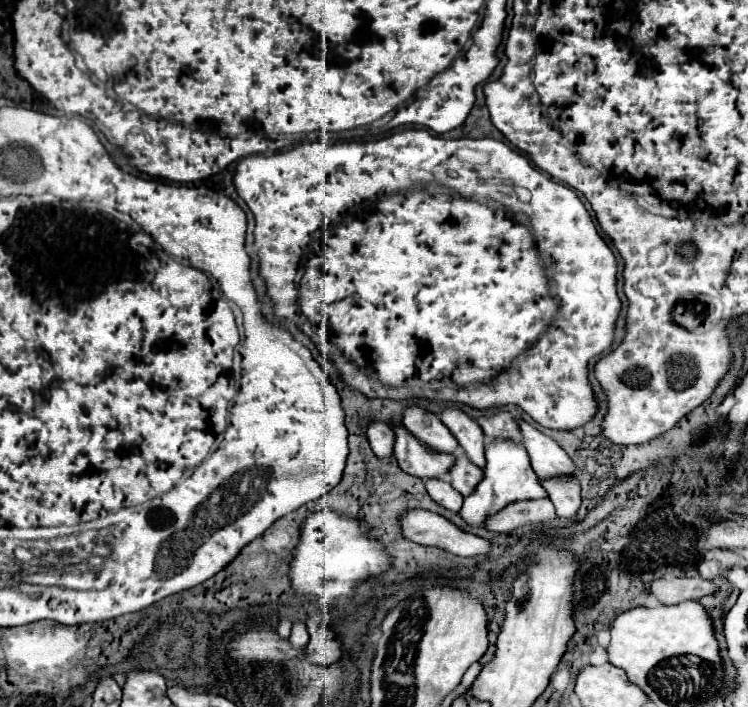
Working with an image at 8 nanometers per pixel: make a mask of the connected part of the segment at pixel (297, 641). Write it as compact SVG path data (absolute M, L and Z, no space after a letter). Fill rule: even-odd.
M295 621L293 625L293 631L291 631L291 645L297 645L297 647L303 647L309 643L309 631L307 631L307 625L303 621Z

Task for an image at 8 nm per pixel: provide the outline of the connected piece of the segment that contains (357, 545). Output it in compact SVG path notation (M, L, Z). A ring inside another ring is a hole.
M327 507L307 517L303 523L301 543L293 555L293 591L303 595L317 595L323 605L331 605L331 601L339 595L353 595L353 589L359 581L367 579L369 575L383 573L391 567L391 557L385 555L379 541L369 539L365 527L361 527L355 519L343 517Z

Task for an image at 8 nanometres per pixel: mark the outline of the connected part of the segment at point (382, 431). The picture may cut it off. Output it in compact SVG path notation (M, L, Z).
M371 421L367 429L371 449L377 457L389 457L393 447L393 429L383 421Z

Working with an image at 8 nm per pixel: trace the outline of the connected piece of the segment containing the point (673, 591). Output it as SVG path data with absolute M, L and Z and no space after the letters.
M671 577L671 579L657 579L649 587L649 593L657 597L659 603L675 605L689 599L701 599L703 595L715 593L717 585L713 581L705 579L683 579L683 577Z

